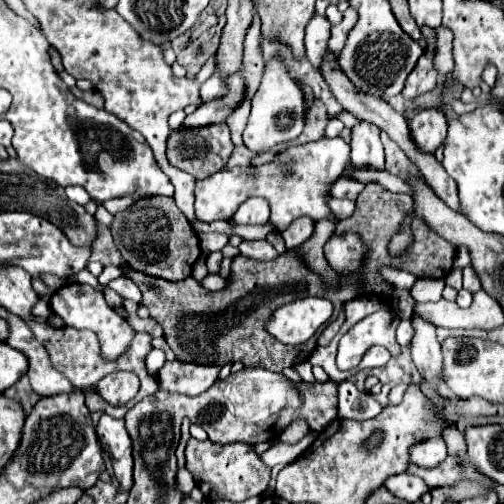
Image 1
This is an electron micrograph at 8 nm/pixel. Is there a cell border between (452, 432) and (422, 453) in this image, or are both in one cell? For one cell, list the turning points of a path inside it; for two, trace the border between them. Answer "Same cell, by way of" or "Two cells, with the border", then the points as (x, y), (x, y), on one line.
Two cells, with the border (442, 437), (445, 439), (448, 453), (451, 456)

